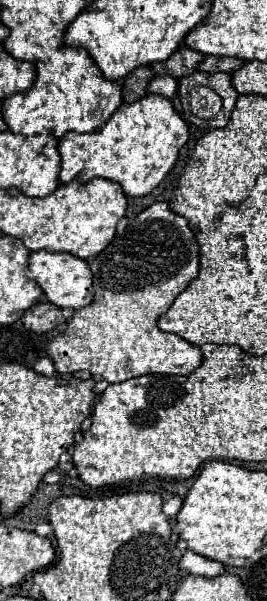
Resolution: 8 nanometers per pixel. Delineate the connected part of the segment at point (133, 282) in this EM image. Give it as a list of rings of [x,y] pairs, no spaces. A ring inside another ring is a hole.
[[[159,201],[145,211],[141,211],[123,233],[117,233],[115,239],[101,251],[97,257],[89,261],[93,271],[93,287],[95,297],[93,303],[77,309],[69,321],[65,333],[55,337],[47,353],[55,363],[59,373],[75,373],[89,371],[93,375],[101,375],[109,383],[127,381],[131,377],[147,375],[147,373],[169,373],[169,375],[189,375],[193,373],[203,359],[203,351],[199,345],[191,345],[189,341],[165,333],[159,329],[159,317],[173,305],[175,297],[199,275],[199,243],[189,227],[189,221],[177,215],[169,201]]]

